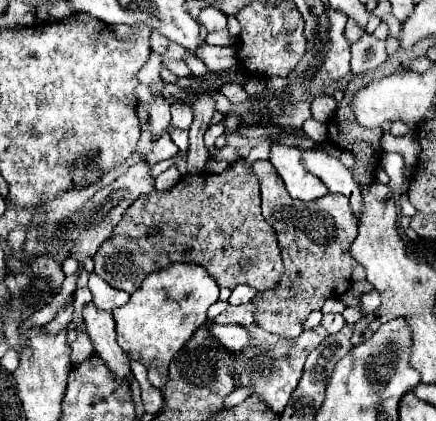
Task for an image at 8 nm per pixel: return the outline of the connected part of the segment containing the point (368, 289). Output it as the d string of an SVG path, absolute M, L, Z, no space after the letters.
M353 281L351 283L350 289L340 297L341 301L345 304L345 306L352 306L359 301L366 293L372 293L374 291L374 287L370 285L370 281Z

